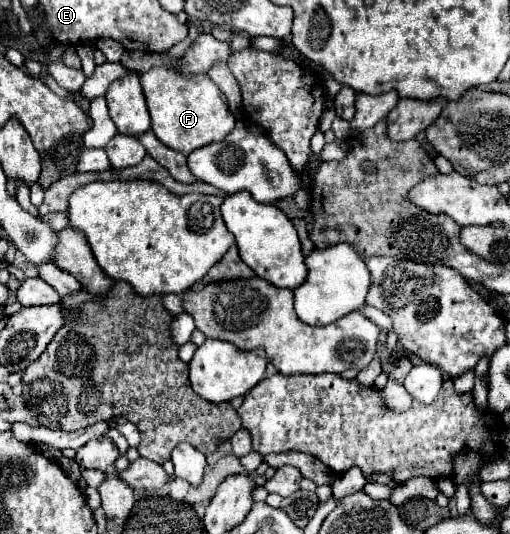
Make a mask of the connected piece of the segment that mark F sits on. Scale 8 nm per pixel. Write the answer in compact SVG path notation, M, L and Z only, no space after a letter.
M156 66L144 72L140 82L144 88L148 112L152 116L152 132L162 144L182 152L184 156L202 148L204 144L222 140L222 136L228 136L236 124L226 100L222 98L222 92L208 76L184 78L166 66Z

